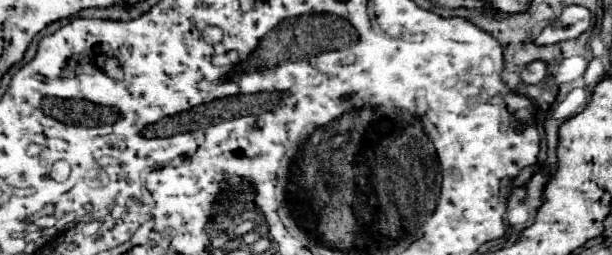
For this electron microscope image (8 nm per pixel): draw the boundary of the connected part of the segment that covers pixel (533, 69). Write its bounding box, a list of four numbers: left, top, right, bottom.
[521,62,547,84]

